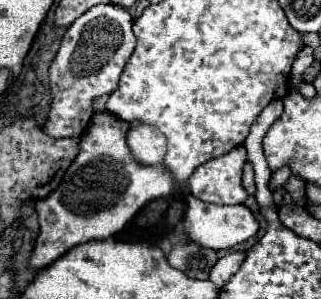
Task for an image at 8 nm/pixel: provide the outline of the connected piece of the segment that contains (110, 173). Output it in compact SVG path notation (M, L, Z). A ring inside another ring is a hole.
M97 112L85 128L81 150L65 172L57 190L35 204L39 214L39 238L29 258L29 268L37 272L53 264L73 246L111 238L123 230L123 226L139 212L143 204L161 196L169 196L173 184L173 174L163 164L143 166L133 160L133 154L127 146L125 120L119 120L111 112ZM49 214L57 216L53 224L47 222Z

